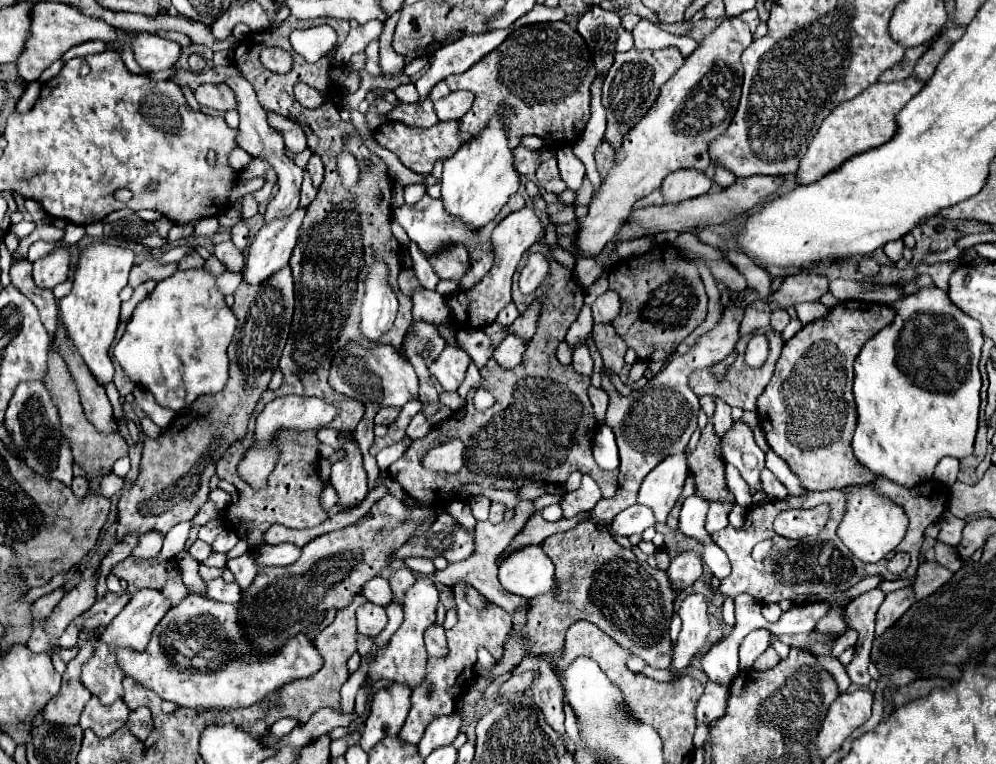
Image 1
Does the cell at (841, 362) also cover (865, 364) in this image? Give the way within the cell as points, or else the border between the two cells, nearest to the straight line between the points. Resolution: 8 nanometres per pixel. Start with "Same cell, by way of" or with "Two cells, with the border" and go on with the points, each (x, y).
Two cells, with the border (852, 443), (857, 425), (857, 409), (853, 394), (854, 361), (860, 354), (862, 347), (878, 331), (892, 324), (895, 311), (890, 305)

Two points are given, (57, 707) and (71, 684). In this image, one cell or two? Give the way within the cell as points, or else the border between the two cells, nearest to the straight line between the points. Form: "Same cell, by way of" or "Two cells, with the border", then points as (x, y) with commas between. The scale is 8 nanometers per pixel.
Same cell, by way of (69, 697)

